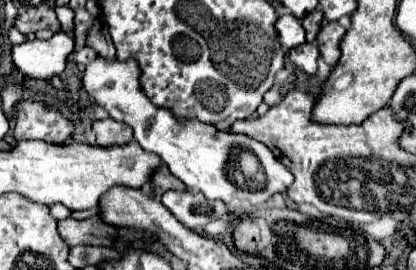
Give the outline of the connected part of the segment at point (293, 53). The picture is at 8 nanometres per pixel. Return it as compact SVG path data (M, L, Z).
M302 44L302 48L292 48L290 50L290 60L302 68L306 74L316 74L318 70L318 58L320 58L320 52L316 48L316 44Z

